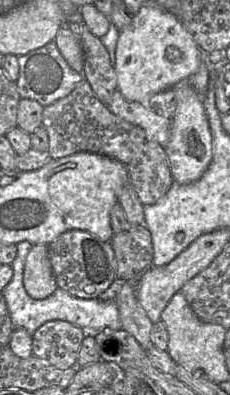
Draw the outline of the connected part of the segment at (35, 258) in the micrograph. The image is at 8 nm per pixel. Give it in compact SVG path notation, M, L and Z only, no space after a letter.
M36 244L25 259L23 285L28 295L42 300L58 288L49 259L48 245Z

